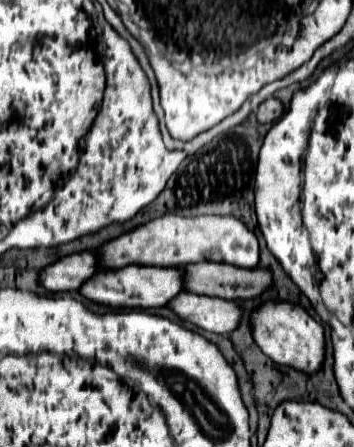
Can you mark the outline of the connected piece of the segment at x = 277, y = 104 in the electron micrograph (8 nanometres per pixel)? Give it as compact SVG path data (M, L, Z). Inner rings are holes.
M269 98L269 100L265 100L261 106L259 106L259 110L257 110L257 120L259 122L275 122L275 120L279 120L281 116L283 116L283 104L281 104L281 100L277 100L277 98Z

